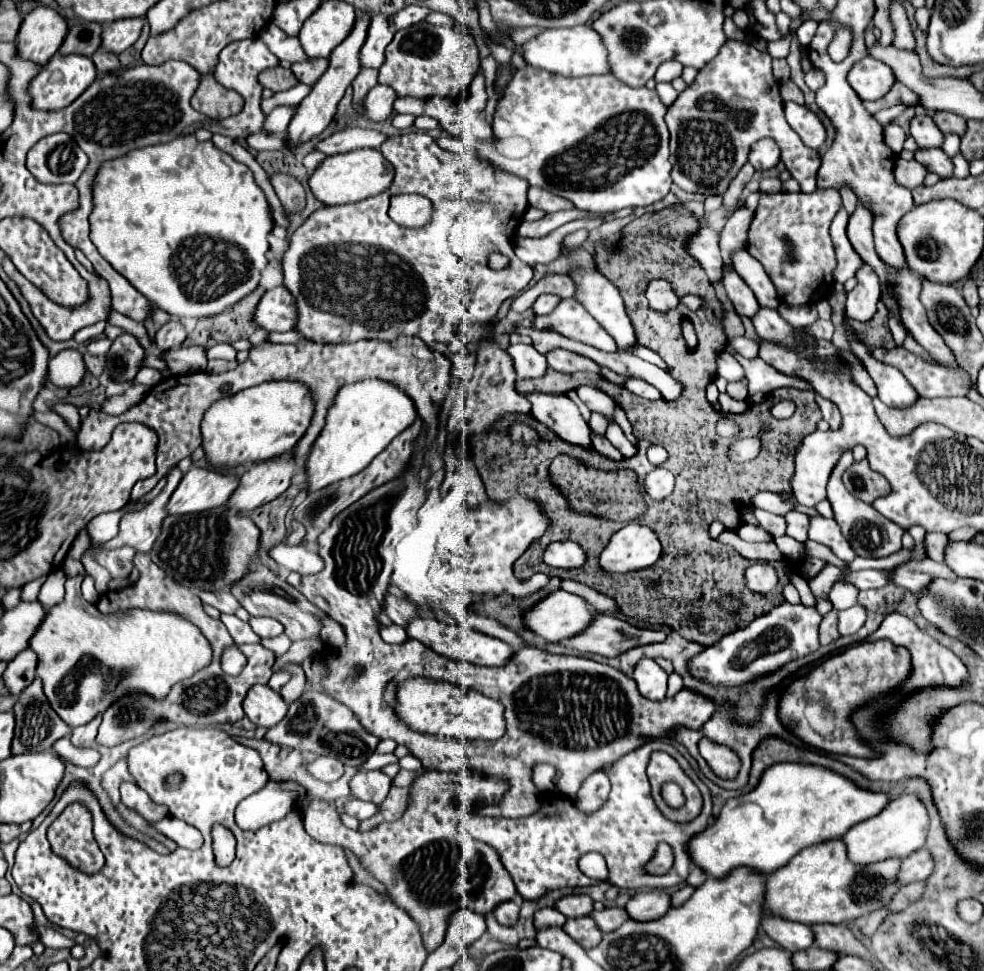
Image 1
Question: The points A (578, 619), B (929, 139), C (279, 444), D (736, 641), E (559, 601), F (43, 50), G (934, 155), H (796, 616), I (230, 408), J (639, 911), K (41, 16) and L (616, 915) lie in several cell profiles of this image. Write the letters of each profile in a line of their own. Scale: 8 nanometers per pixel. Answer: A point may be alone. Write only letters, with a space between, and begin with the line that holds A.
A E
B
C I
D H
F K
G
J
L

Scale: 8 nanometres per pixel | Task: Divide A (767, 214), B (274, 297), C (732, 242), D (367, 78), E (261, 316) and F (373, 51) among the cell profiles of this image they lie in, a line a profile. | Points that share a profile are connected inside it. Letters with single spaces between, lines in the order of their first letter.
A
B E
C
D
F

